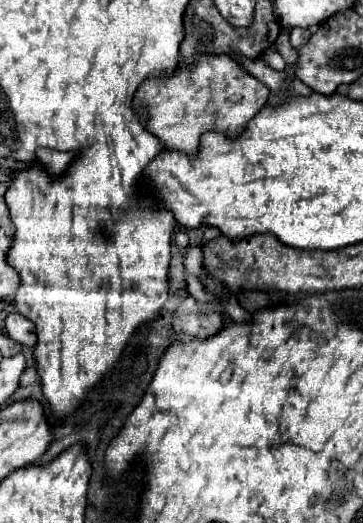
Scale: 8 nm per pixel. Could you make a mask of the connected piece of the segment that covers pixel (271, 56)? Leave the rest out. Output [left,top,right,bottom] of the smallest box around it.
[261,49,286,71]

